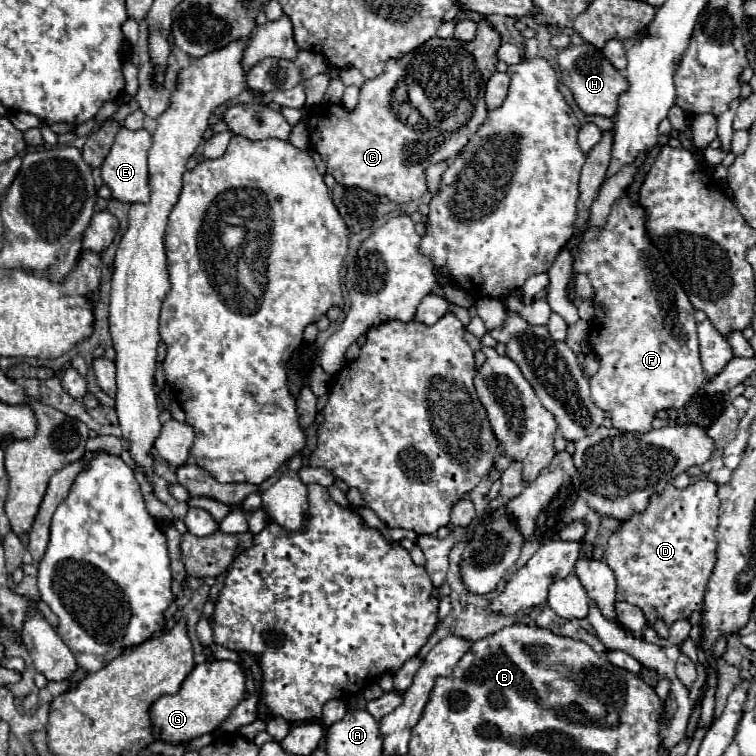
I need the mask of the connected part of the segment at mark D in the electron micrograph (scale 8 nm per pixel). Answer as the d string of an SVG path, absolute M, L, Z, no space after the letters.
M696 479L684 489L666 485L662 493L650 495L650 503L642 513L630 515L610 535L606 545L606 563L614 571L618 581L616 599L640 607L648 627L654 627L658 619L662 619L668 627L672 627L674 621L688 619L690 613L702 611L704 589L716 563L716 527L720 505L716 491L718 485L708 479Z

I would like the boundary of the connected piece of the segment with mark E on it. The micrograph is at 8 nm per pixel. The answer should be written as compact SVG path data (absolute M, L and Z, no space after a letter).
M124 125L118 129L114 145L108 157L102 163L102 179L112 189L112 197L128 203L146 203L150 197L148 189L148 149L152 145L152 135L146 129L126 129Z

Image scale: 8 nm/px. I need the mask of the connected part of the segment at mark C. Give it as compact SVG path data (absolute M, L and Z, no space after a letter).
M484 17L478 21L476 37L472 41L432 37L408 55L388 59L382 75L364 81L360 101L352 111L346 111L340 103L322 103L310 109L310 145L326 161L328 173L344 187L360 187L378 197L388 197L394 203L420 199L428 191L426 169L438 161L458 155L458 151L462 151L462 147L484 123L488 115L484 91L490 75L496 71L496 51L500 43L502 35Z

